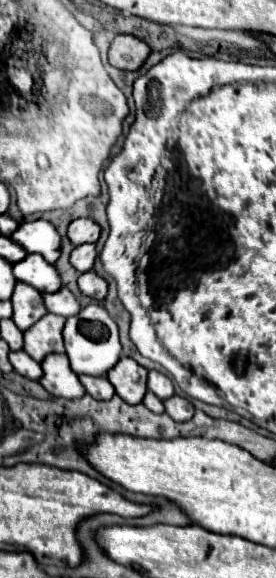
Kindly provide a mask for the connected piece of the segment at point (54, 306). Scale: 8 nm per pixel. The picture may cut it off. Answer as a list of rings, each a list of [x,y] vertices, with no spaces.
[[[62,286],[56,294],[42,294],[42,298],[44,298],[46,310],[52,314],[68,318],[68,316],[74,316],[80,312],[78,300],[74,298],[74,294],[66,286]]]

